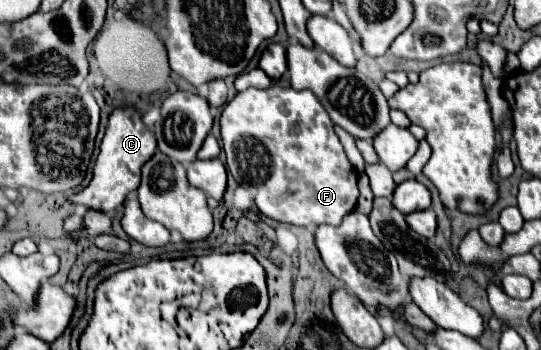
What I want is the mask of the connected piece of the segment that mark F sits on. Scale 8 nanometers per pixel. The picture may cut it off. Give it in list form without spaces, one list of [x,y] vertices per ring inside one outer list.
[[[278,84],[266,90],[248,88],[226,104],[220,126],[226,168],[238,184],[254,194],[264,216],[296,226],[338,226],[354,210],[356,170],[334,134],[328,112],[310,90],[296,92]]]

